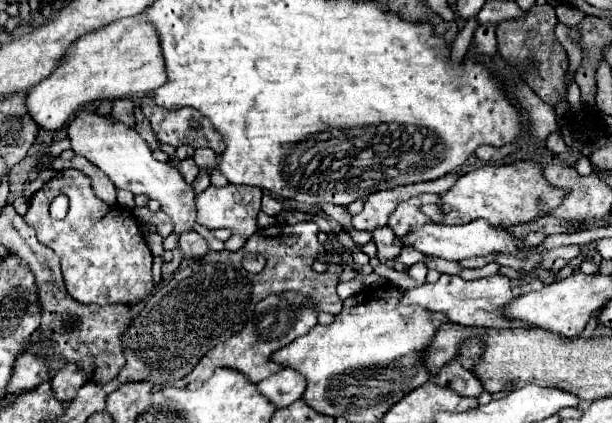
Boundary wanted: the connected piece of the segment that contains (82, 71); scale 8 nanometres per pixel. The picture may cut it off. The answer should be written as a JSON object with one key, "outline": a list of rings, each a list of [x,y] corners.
{"outline":[[[139,16],[121,18],[77,38],[55,70],[27,90],[25,106],[31,120],[45,130],[59,130],[69,116],[95,100],[119,100],[149,94],[165,82],[165,66],[157,48],[157,32]]]}

